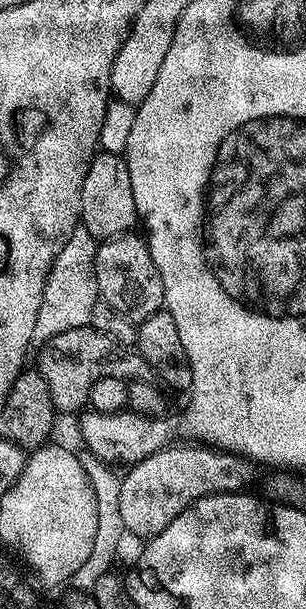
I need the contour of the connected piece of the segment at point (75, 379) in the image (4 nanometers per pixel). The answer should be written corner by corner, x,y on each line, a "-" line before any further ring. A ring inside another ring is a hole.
85,327
74,331
62,331
54,339
43,344
38,368
46,387
50,387
50,399
61,413
75,414
88,405
90,387
103,377
113,377
123,381
150,381
154,374
150,363
135,348
119,345
112,337
97,329

